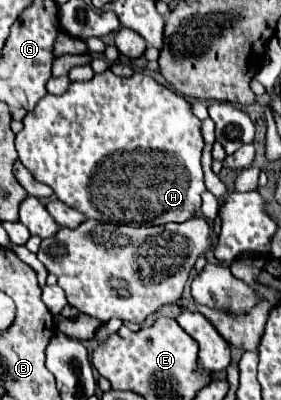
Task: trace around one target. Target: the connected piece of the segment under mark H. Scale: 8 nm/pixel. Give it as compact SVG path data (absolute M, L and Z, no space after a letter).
M110 69L90 81L74 81L62 95L46 95L32 113L24 117L24 129L16 135L16 151L36 181L54 189L54 195L84 217L112 225L152 227L184 223L202 205L204 171L200 153L204 139L200 119L192 115L190 103L156 83L150 75L134 73L124 79Z

